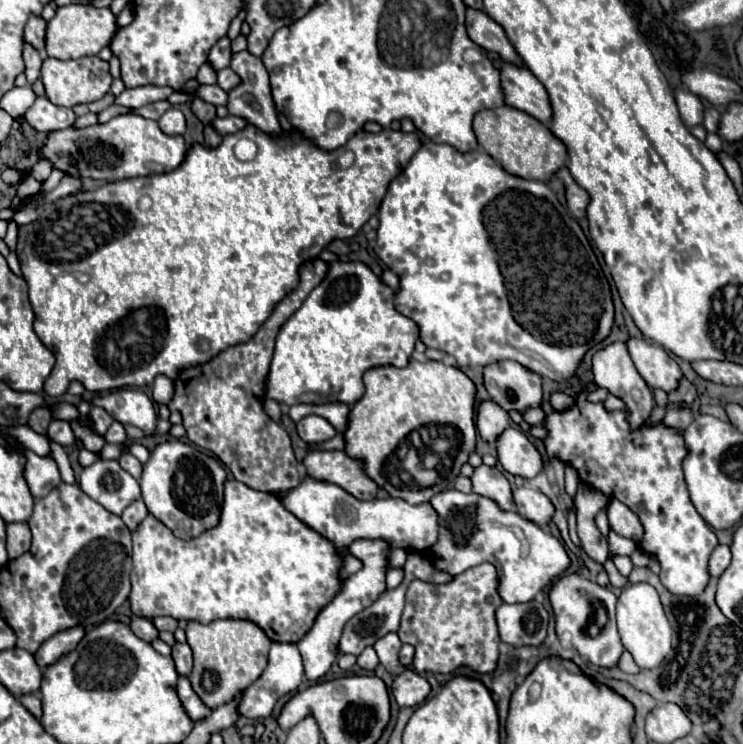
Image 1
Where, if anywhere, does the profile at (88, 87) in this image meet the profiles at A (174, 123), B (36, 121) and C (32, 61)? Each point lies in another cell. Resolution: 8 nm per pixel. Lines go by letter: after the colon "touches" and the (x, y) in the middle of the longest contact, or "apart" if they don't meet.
A: apart
B: touches (57, 104)
C: touches (40, 67)

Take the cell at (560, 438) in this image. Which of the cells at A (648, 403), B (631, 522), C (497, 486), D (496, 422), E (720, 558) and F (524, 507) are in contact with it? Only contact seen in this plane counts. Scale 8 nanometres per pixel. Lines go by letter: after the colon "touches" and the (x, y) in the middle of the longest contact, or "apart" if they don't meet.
A: touches (628, 421)
B: touches (634, 514)
C: apart
D: apart
E: touches (709, 558)
F: apart

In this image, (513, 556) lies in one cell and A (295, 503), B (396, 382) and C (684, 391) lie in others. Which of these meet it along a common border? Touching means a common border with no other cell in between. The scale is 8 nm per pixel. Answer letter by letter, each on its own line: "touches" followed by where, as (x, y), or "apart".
A: touches (438, 525)
B: touches (438, 492)
C: apart

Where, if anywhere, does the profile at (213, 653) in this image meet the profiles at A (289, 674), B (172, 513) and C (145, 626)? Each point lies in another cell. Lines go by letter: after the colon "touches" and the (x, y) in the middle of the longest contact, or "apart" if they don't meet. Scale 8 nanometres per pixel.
A: touches (262, 671)
B: apart
C: apart

